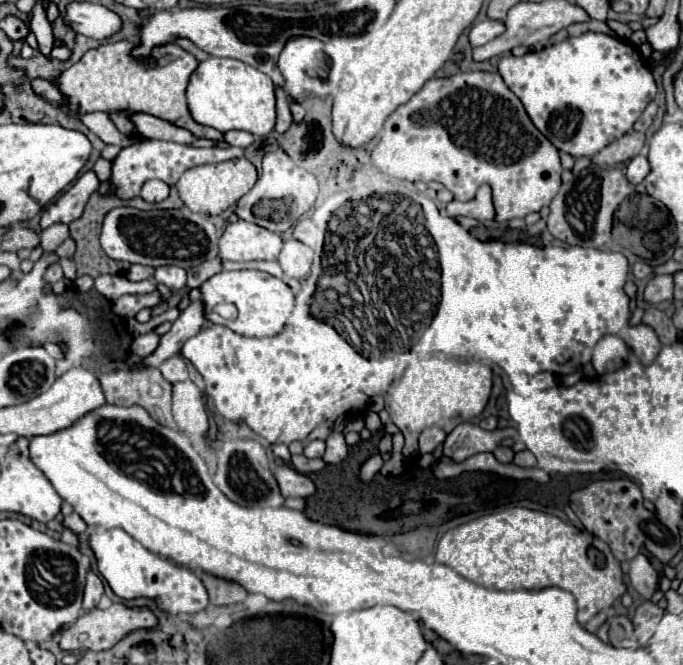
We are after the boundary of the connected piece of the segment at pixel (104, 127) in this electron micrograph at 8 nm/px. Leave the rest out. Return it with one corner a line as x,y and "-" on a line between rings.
89,113
89,115
83,115
79,117
101,141
109,143
109,145
119,145
119,147
125,147
125,145
131,145
135,141
139,141
141,137
129,137
129,135
123,135
115,125
113,121
109,121
109,117
105,113

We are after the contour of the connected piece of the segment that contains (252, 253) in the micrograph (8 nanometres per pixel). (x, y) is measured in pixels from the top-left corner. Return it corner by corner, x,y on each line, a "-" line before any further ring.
233,221
225,227
219,239
221,259
229,261
275,261
281,251
281,237
255,223

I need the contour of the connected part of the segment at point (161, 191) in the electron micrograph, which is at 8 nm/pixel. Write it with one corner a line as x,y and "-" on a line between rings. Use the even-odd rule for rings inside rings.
147,181
141,187
141,199
147,203
161,203
169,197
169,185
165,185
163,181

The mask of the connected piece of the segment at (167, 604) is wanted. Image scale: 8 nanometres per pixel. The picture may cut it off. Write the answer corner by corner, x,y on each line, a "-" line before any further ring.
123,529
93,531
89,533
89,545
97,559
97,569
101,577
109,583
109,587
117,597
121,599
147,597
153,599
161,611
171,615
199,613
209,605
207,591
201,579
191,569
175,565
173,561
151,553

